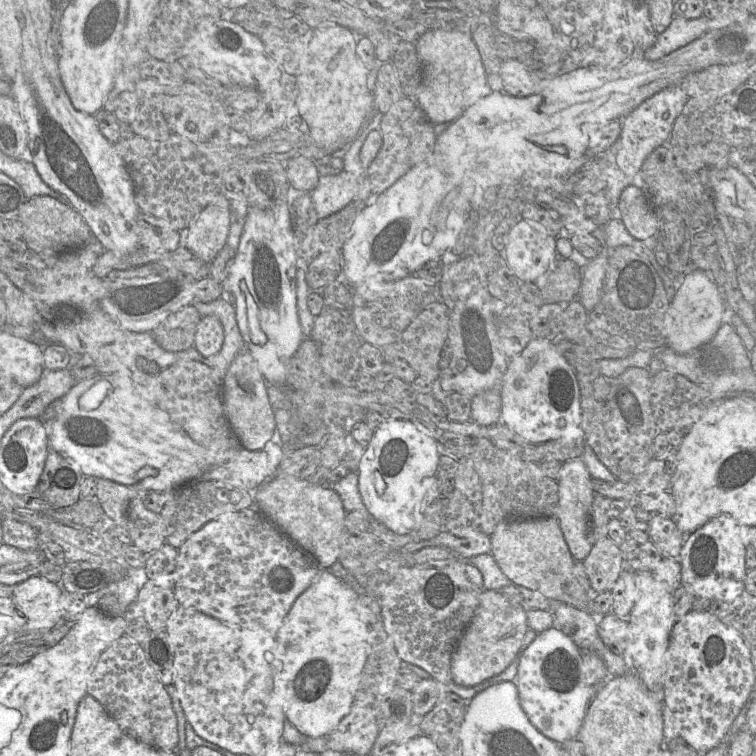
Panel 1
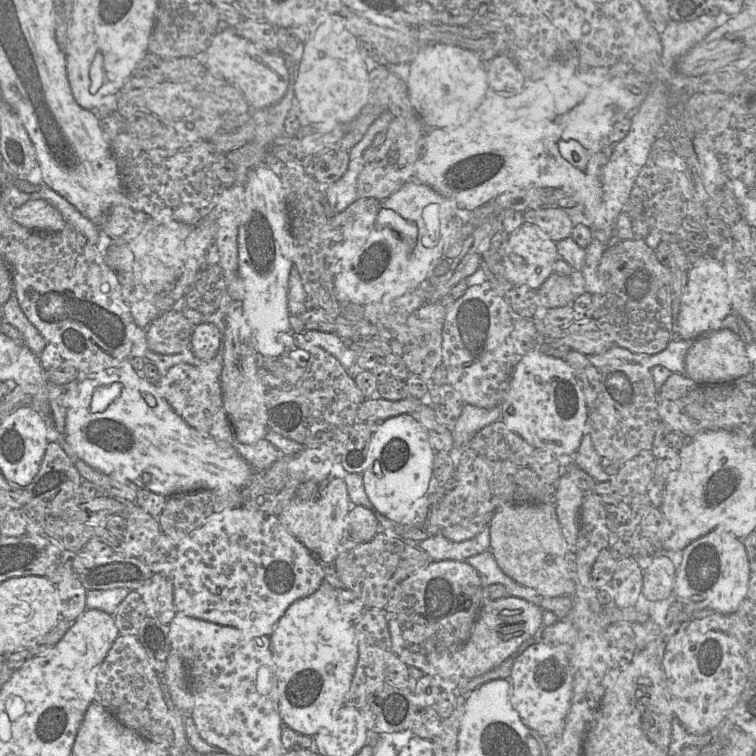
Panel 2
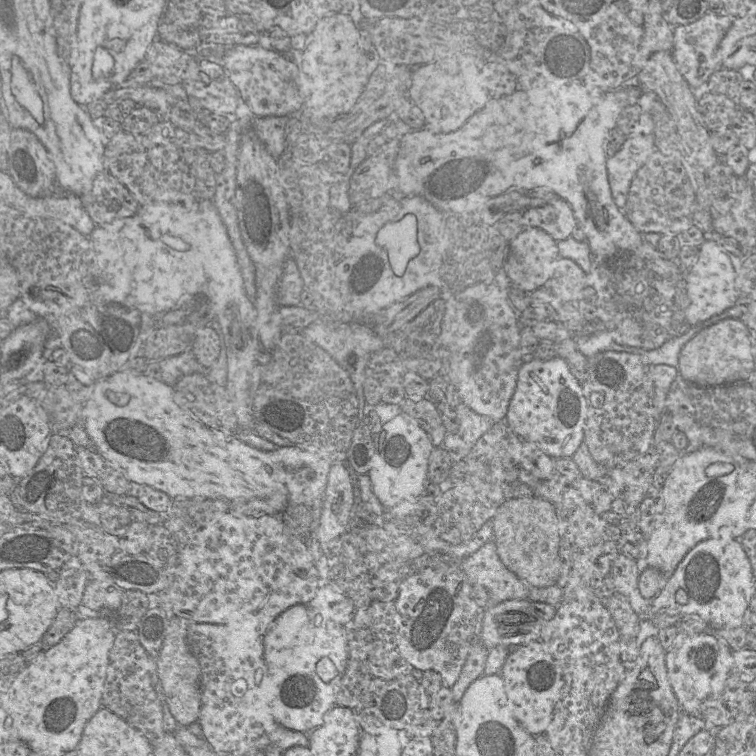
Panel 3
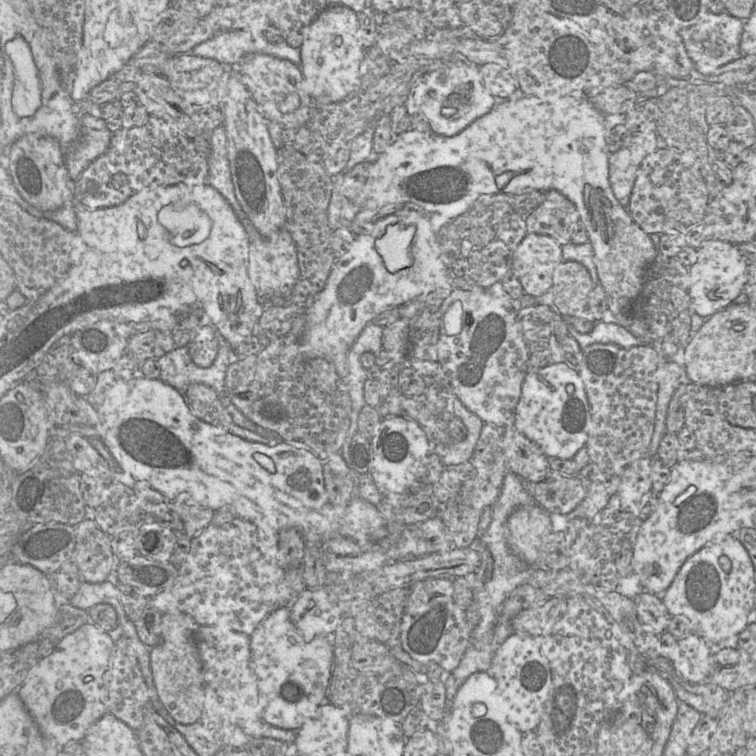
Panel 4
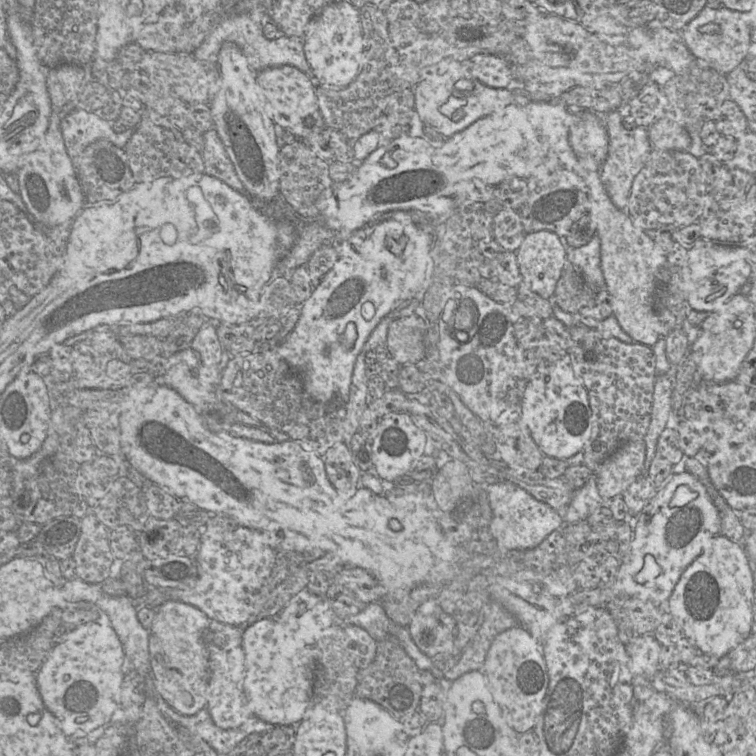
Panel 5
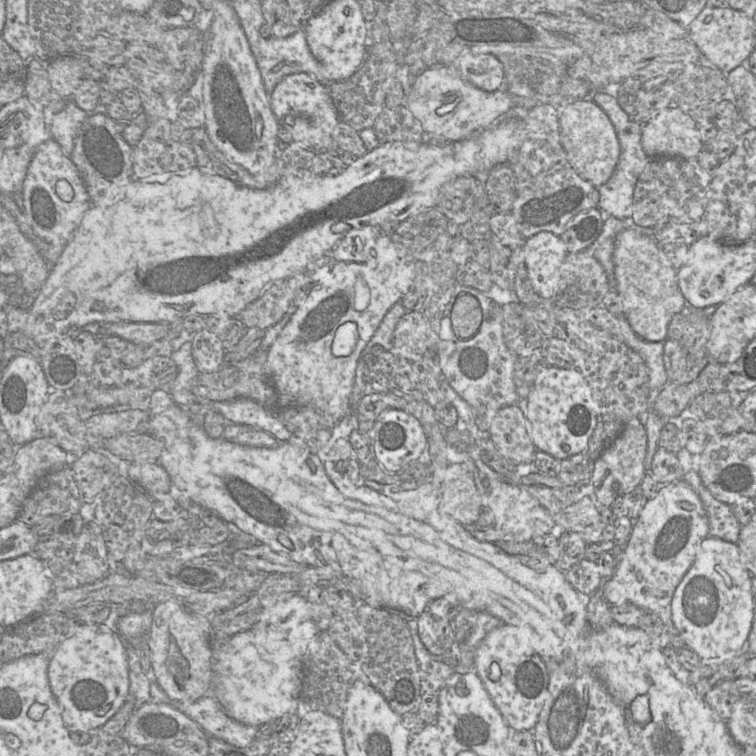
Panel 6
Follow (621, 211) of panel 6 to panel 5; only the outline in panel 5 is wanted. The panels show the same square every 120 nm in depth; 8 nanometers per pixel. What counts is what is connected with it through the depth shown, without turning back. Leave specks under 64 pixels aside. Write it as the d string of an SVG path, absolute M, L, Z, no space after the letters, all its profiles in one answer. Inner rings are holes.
M618 109L603 116L609 135L609 148L600 168L600 178L612 203L618 209L626 211L633 182L654 149L648 137L648 129L644 127L636 127L632 130L625 129L622 125L623 117Z

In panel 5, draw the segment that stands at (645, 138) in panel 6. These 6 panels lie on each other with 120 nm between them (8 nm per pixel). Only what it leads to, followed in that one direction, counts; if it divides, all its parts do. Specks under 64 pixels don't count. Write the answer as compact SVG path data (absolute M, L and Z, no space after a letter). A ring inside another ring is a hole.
M668 117L655 121L648 128L648 137L654 150L688 151L691 138L687 130Z

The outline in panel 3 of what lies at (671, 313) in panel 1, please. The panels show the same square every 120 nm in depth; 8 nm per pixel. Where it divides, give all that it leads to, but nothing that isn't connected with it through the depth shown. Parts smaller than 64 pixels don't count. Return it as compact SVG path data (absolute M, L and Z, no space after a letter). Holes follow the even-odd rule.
M705 239L699 247L696 263L686 272L688 307L685 321L694 326L736 305L736 270L730 256L713 239Z

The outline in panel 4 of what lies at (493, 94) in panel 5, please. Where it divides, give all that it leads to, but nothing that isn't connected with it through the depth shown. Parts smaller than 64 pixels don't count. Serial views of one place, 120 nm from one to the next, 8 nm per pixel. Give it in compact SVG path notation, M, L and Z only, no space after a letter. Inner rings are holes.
M451 56L435 59L422 67L411 80L414 103L428 120L434 134L446 137L462 133L476 120L489 114L496 98L488 91L477 64L465 56Z

